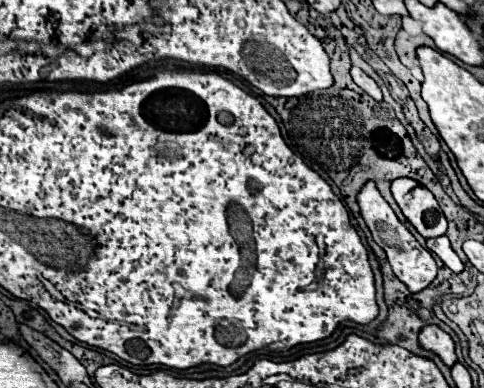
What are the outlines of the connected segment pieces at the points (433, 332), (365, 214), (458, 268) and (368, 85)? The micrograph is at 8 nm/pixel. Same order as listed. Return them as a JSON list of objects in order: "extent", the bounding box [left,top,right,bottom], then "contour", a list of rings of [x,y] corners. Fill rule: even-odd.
[{"extent":[420,326,456,366],"contour":[[[426,326],[420,332],[420,346],[428,352],[434,352],[436,356],[440,356],[440,360],[446,366],[454,366],[456,364],[456,352],[454,352],[454,342],[452,338],[440,330],[438,326]]]},{"extent":[358,182,438,294],"contour":[[[368,182],[362,192],[358,194],[358,204],[360,204],[360,210],[362,210],[362,218],[366,222],[366,226],[370,228],[372,232],[372,238],[374,242],[388,254],[388,262],[392,266],[392,272],[394,276],[412,292],[412,294],[418,294],[422,292],[434,278],[436,278],[436,272],[438,272],[438,266],[436,266],[436,260],[432,258],[432,254],[422,248],[416,238],[406,230],[406,226],[396,218],[396,214],[392,212],[392,208],[386,204],[386,200],[380,196],[380,192],[376,190],[376,184]]]},{"extent":[426,236,464,272],"contour":[[[440,236],[440,238],[432,238],[432,240],[426,240],[426,248],[436,254],[452,272],[462,272],[464,270],[464,264],[462,260],[458,258],[458,254],[452,250],[450,246],[450,240],[446,236]]]},{"extent":[350,66,382,102],"contour":[[[352,66],[352,70],[350,70],[350,74],[352,74],[352,80],[354,80],[364,92],[368,92],[376,102],[382,102],[382,90],[378,88],[378,84],[376,84],[368,74],[364,74],[360,68],[354,68],[354,66]]]}]

